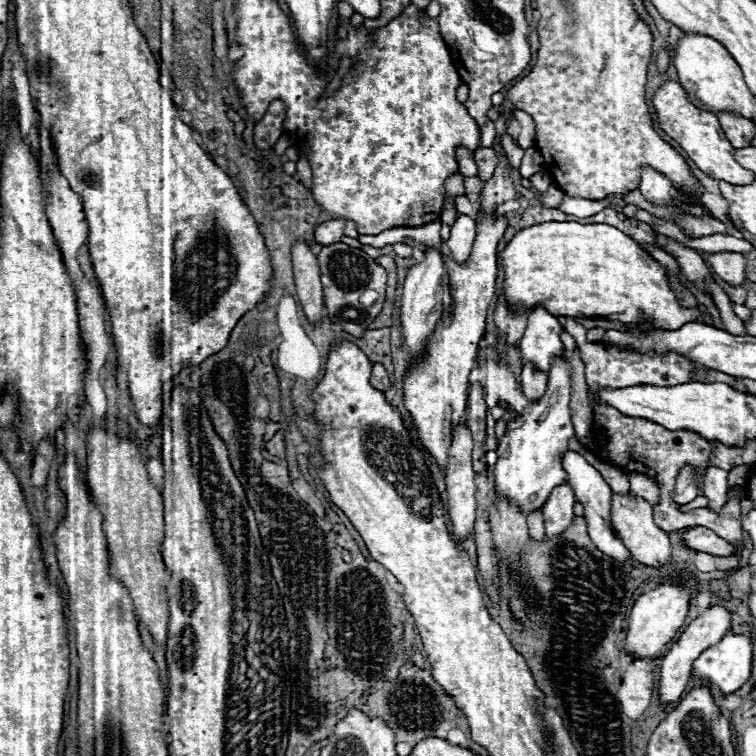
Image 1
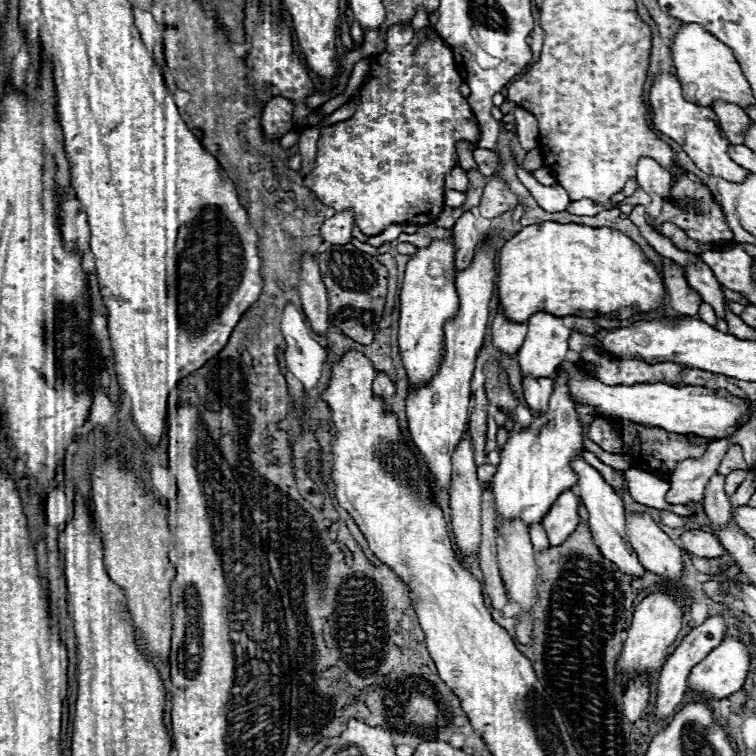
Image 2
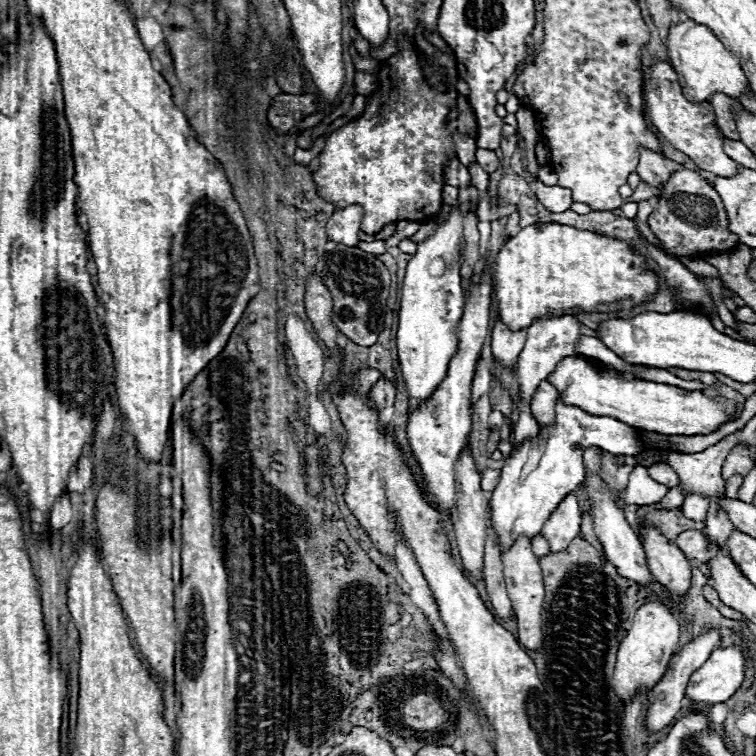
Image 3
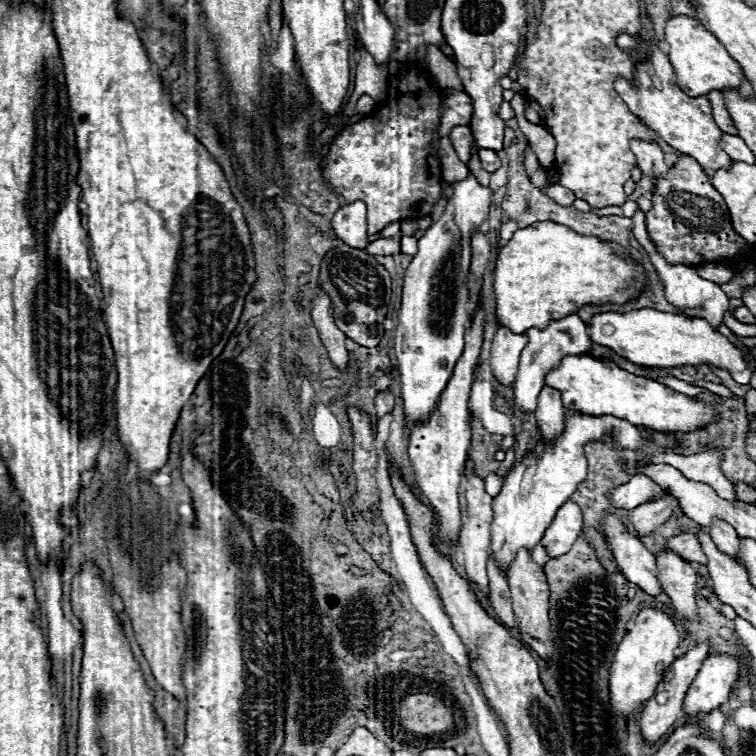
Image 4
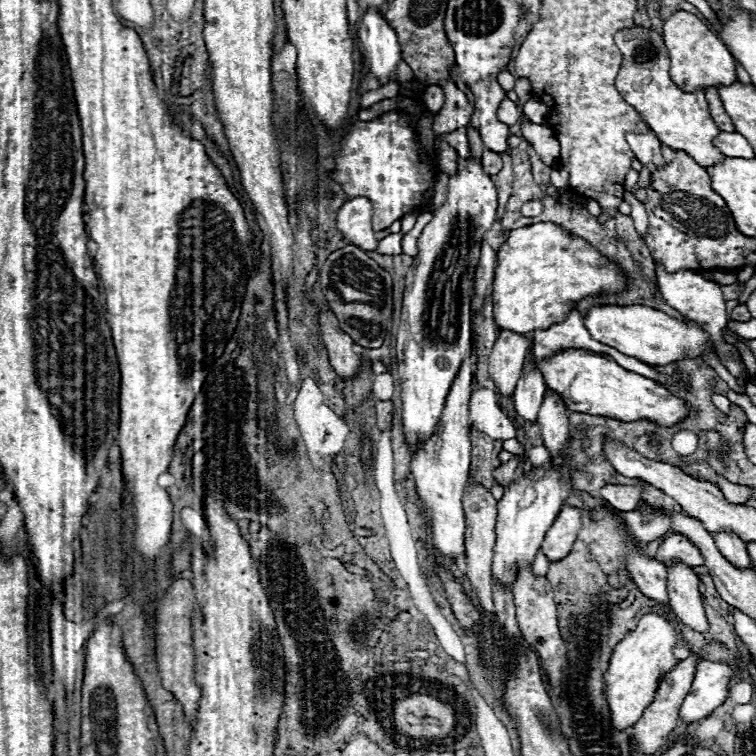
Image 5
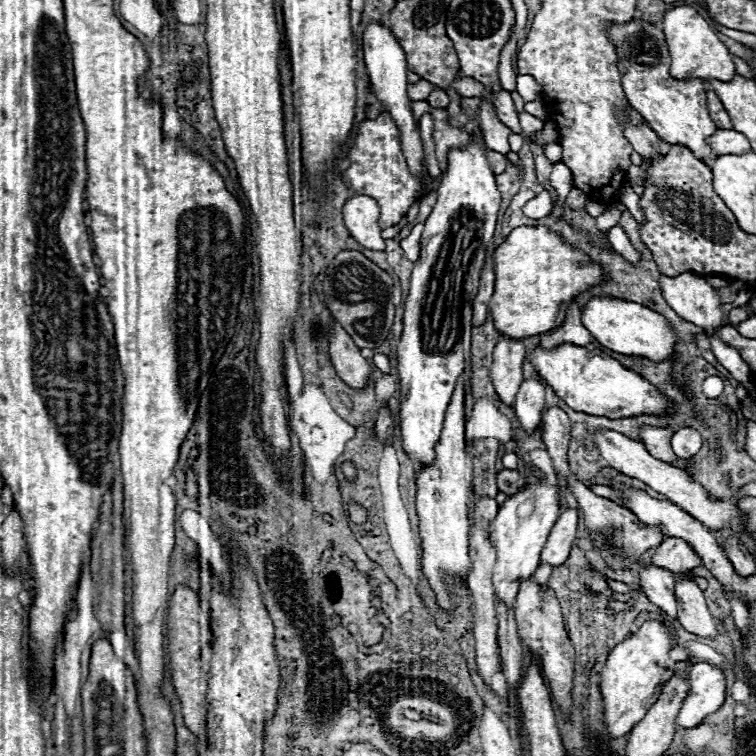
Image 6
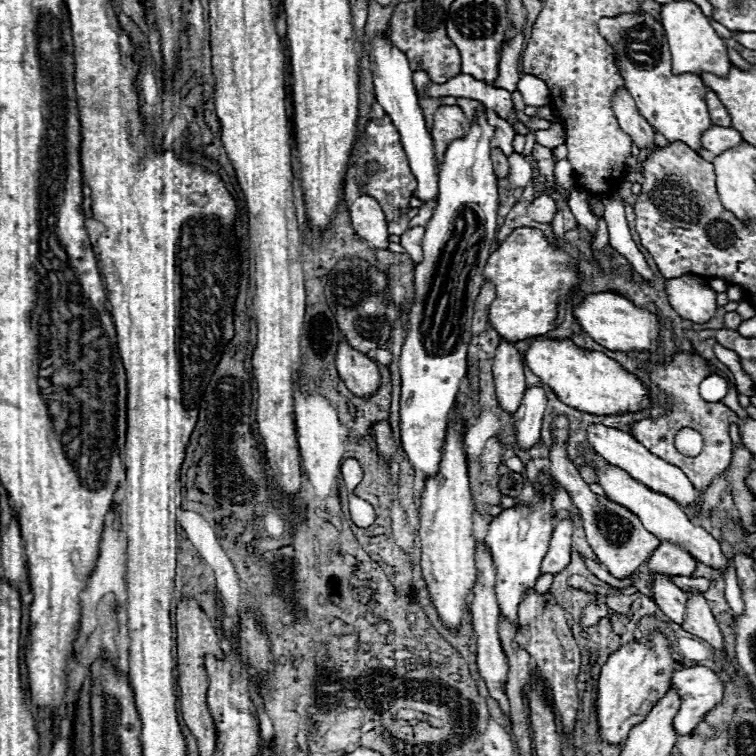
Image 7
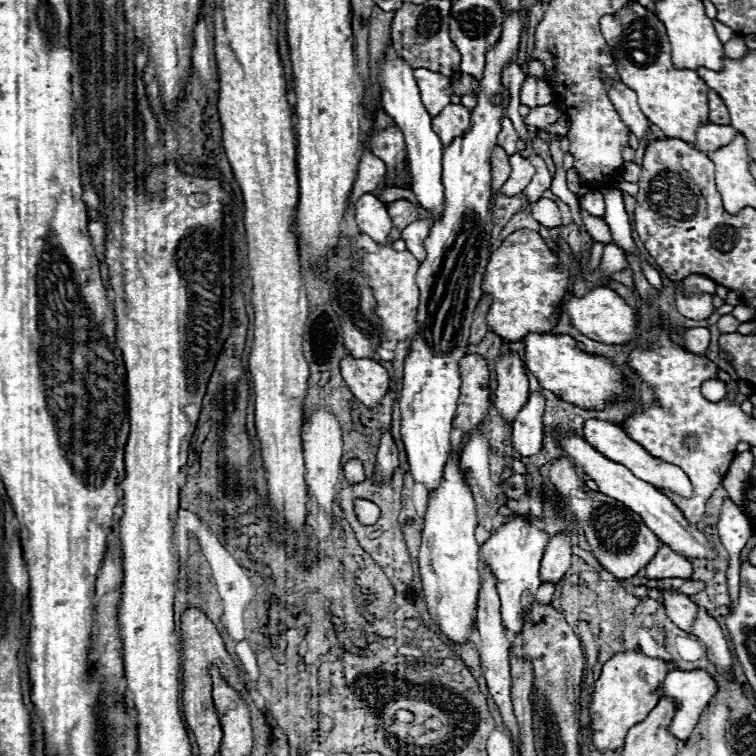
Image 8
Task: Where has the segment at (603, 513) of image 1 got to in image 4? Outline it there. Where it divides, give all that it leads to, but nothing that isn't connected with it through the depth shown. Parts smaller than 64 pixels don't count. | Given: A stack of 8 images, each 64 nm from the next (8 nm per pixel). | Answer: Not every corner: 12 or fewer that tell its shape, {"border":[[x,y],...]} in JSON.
{"border":[[616,516],[604,530],[620,572],[650,596],[662,594],[656,556]]}

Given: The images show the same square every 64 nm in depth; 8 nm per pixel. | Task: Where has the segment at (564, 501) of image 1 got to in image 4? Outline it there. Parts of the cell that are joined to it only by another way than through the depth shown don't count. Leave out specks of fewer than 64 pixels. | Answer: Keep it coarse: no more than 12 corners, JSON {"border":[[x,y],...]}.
{"border":[[578,504],[558,508],[544,532],[542,546],[550,558],[572,548],[582,534]]}

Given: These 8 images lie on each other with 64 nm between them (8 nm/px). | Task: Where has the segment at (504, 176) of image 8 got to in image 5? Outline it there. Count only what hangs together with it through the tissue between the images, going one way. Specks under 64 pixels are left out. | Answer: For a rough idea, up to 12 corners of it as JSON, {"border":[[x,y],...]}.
{"border":[[492,150],[482,154],[482,164],[488,174],[502,170],[502,158]]}

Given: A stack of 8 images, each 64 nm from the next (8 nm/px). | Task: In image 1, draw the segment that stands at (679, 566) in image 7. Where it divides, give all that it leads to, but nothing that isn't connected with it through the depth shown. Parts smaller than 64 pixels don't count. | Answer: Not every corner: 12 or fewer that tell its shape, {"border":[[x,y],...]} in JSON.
{"border":[[694,526],[682,540],[696,552],[732,556],[736,548],[712,530]]}

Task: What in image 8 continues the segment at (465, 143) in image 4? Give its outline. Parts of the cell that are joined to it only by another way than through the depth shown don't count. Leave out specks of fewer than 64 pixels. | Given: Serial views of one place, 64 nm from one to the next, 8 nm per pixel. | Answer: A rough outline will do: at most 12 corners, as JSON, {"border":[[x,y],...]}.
{"border":[[448,104],[432,118],[434,132],[448,146],[470,126],[470,110]]}

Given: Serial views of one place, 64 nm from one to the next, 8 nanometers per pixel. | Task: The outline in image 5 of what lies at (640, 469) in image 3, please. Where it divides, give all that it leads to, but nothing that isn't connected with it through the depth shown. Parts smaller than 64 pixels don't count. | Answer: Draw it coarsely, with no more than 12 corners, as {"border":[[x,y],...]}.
{"border":[[604,486],[600,496],[616,510],[634,510],[638,486]]}

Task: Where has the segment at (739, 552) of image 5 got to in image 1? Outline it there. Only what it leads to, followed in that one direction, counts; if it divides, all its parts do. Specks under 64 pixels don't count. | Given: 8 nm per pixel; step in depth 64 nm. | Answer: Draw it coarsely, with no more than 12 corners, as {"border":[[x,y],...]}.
{"border":[[710,466],[704,476],[708,508],[726,506],[728,472]]}

